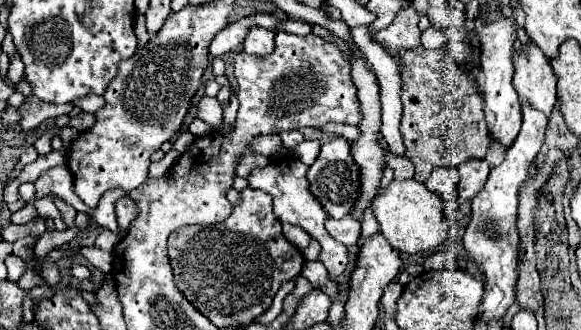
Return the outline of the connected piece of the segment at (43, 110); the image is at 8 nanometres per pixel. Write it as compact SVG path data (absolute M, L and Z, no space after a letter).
M35 95L27 97L27 101L21 105L21 129L27 133L37 127L37 123L48 118L55 118L61 114L69 114L74 107L73 103L51 105L39 101Z

